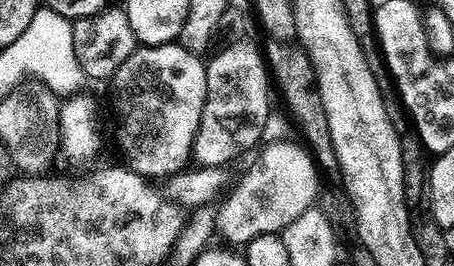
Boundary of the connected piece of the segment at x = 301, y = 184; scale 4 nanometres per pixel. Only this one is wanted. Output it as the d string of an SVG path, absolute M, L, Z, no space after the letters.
M300 142L267 143L256 152L257 160L246 169L245 176L226 197L225 204L216 208L216 234L229 242L226 244L244 245L260 235L280 233L299 217L299 213L318 202L319 168L312 154Z

